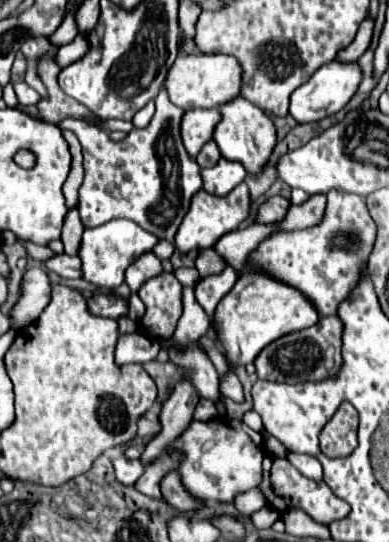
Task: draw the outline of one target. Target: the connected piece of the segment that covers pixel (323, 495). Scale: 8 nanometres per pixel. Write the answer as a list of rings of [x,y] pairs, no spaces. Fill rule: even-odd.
[[[266,454],[266,456],[264,456],[264,476],[266,476],[264,480],[268,480],[268,488],[272,490],[272,498],[274,498],[274,504],[268,504],[268,506],[272,506],[272,508],[278,510],[278,512],[286,512],[288,506],[300,508],[300,510],[308,512],[308,516],[312,516],[312,520],[316,520],[316,522],[320,522],[320,524],[330,524],[330,522],[334,522],[334,520],[345,518],[350,512],[348,503],[344,500],[340,500],[338,496],[334,496],[334,492],[328,488],[328,484],[324,484],[324,482],[314,482],[314,480],[304,478],[286,458],[276,458],[276,456],[272,456],[272,454]]]

